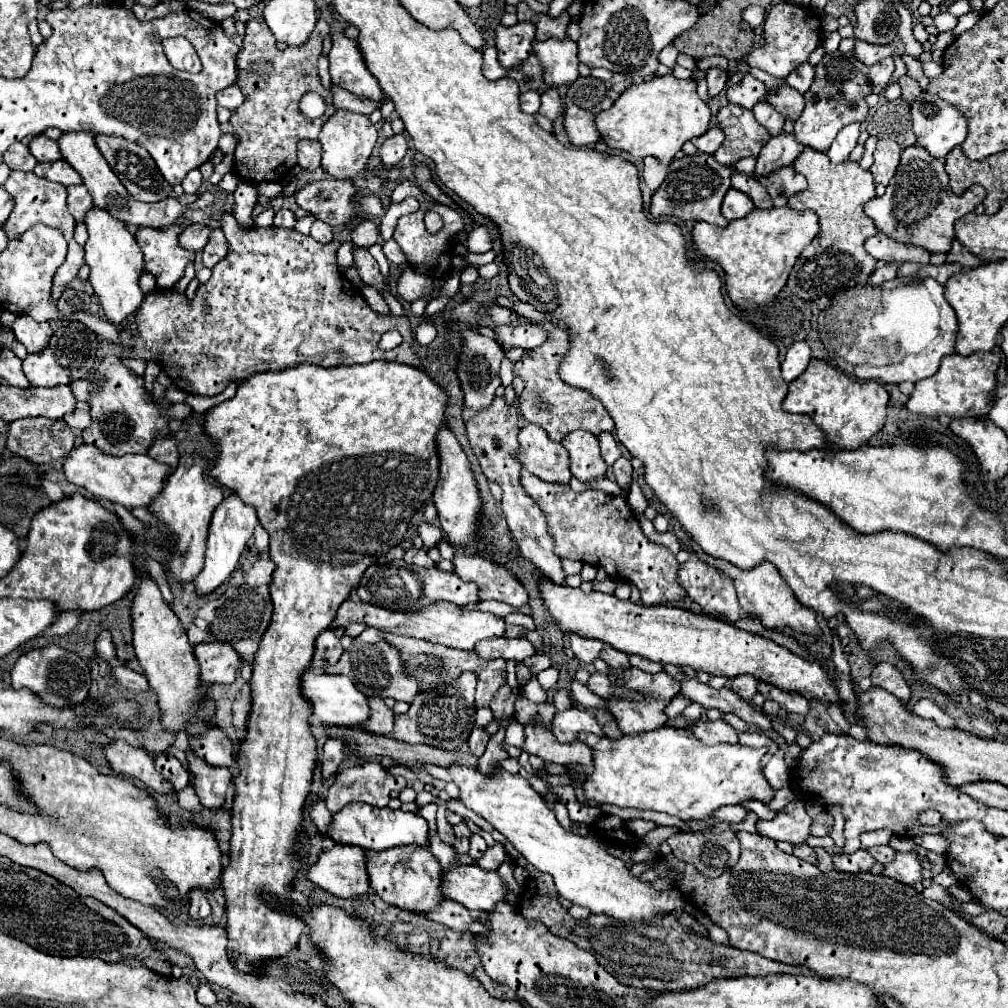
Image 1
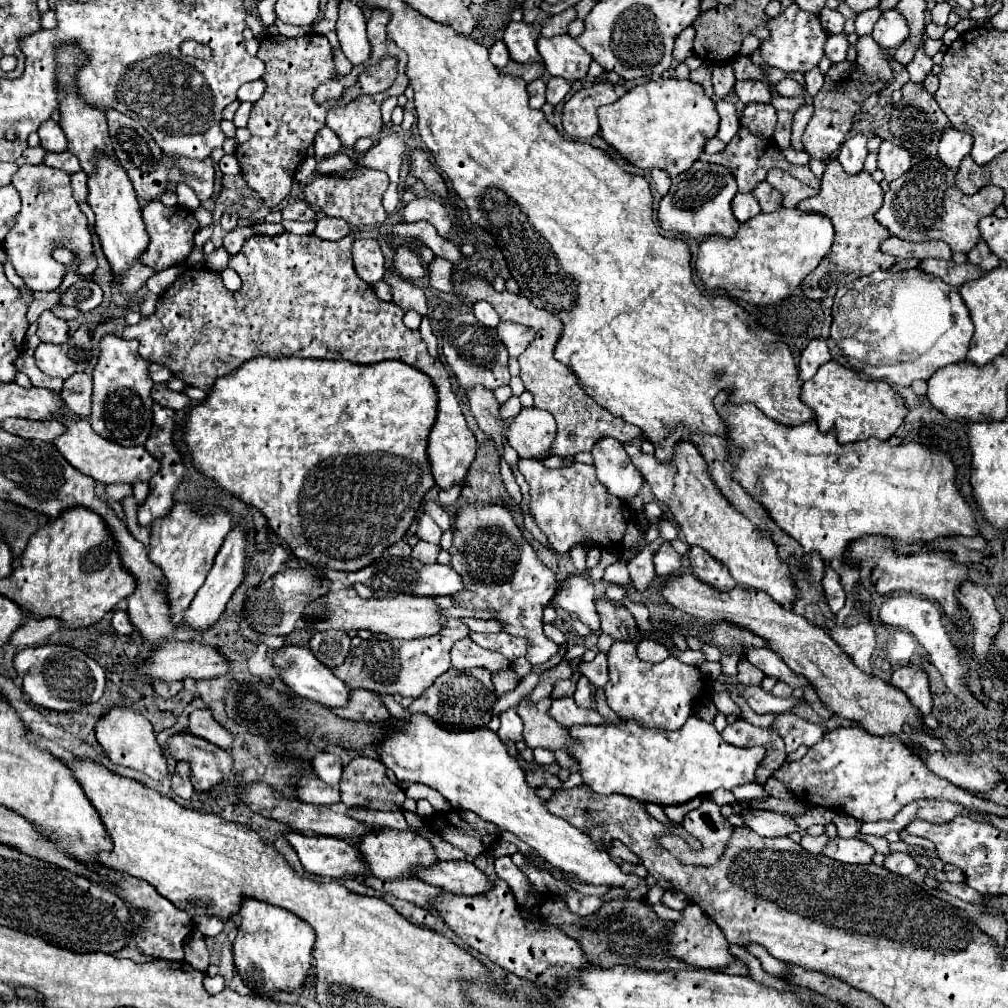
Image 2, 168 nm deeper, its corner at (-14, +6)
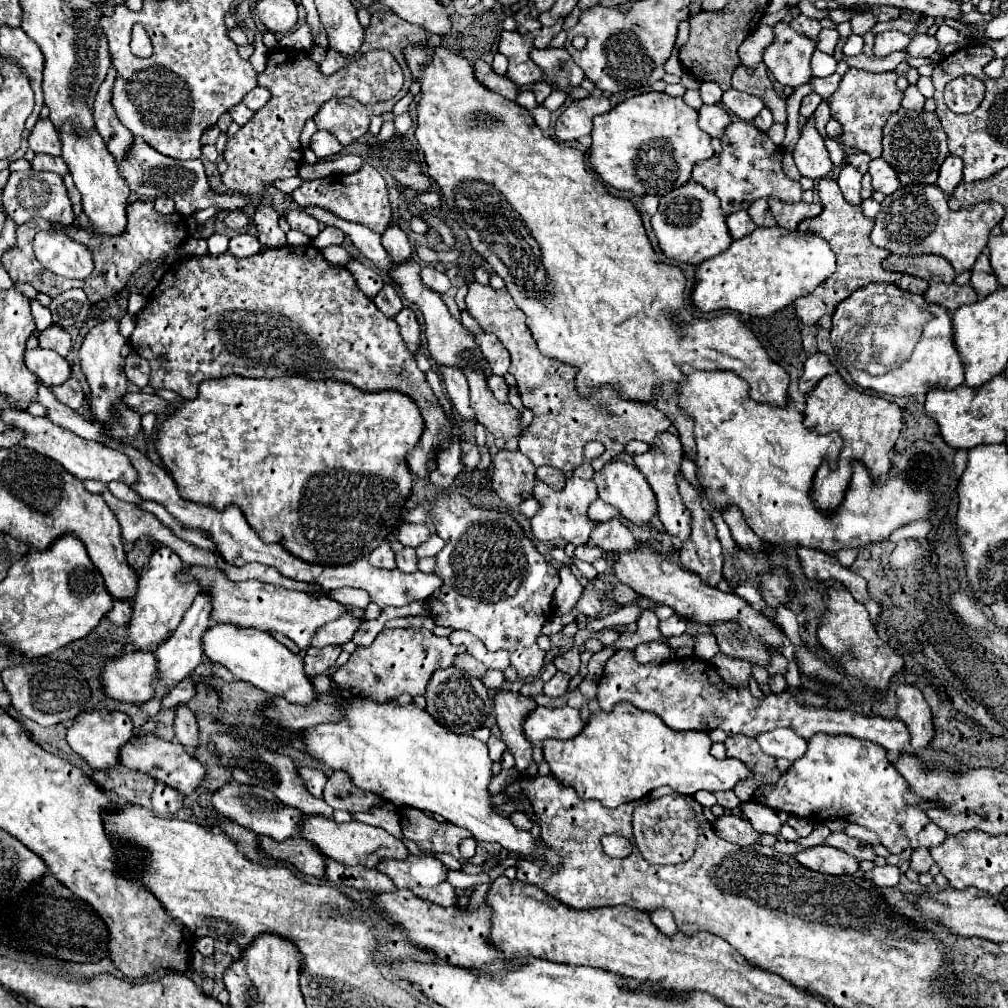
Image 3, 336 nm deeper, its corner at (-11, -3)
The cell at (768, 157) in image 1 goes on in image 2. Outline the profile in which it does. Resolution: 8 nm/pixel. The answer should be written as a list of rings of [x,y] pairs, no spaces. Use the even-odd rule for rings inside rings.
[[[783,168],[769,170],[769,174],[767,174],[765,180],[783,194],[783,206],[787,206],[787,208],[793,208],[793,206],[797,206],[801,200],[817,194],[817,190],[811,190],[811,188],[805,186],[803,182],[795,180],[795,176],[787,174],[787,170],[783,170]]]

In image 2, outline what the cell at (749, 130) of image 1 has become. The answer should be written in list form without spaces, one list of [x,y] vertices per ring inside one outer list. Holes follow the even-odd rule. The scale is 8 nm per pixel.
[[[747,104],[739,118],[741,126],[751,130],[751,134],[759,134],[767,140],[773,138],[777,112],[771,104]]]

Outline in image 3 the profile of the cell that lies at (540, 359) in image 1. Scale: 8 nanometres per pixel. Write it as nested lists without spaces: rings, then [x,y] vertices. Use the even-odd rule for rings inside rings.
[[[476,281],[470,283],[466,311],[486,333],[494,333],[510,353],[510,373],[518,381],[522,403],[534,413],[530,427],[520,437],[520,451],[534,463],[534,467],[550,465],[562,471],[574,471],[584,463],[584,445],[598,439],[604,443],[606,451],[592,461],[592,469],[600,471],[604,463],[616,459],[624,451],[624,443],[638,439],[650,445],[656,433],[666,431],[672,425],[670,419],[654,405],[622,399],[616,387],[600,387],[600,391],[592,391],[592,395],[580,395],[576,391],[576,369],[572,365],[548,359],[538,351],[536,341],[524,323],[524,313],[512,303],[506,289],[492,289],[490,285],[480,285]]]

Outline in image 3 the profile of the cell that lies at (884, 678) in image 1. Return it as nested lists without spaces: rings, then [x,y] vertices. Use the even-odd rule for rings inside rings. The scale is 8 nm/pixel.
[[[900,685],[898,697],[898,717],[906,723],[912,739],[912,747],[928,747],[934,737],[934,723],[930,707],[924,695],[912,685]]]

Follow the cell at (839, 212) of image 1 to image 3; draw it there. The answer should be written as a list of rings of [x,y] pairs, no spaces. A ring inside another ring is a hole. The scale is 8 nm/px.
[[[820,179],[818,183],[818,195],[820,195],[820,203],[822,203],[822,213],[814,219],[806,219],[798,225],[798,229],[802,233],[814,233],[820,235],[822,239],[828,241],[830,249],[836,255],[836,273],[826,279],[812,295],[808,297],[800,297],[796,299],[794,307],[796,307],[796,317],[808,325],[816,325],[824,315],[832,315],[836,305],[846,299],[848,295],[852,295],[854,291],[858,291],[860,287],[866,287],[868,283],[900,283],[902,275],[900,273],[892,273],[892,271],[884,271],[882,269],[882,261],[890,255],[890,251],[876,247],[874,243],[870,243],[870,231],[874,227],[872,219],[866,219],[860,211],[860,205],[850,205],[844,201],[842,191],[838,187],[838,183],[834,179]]]

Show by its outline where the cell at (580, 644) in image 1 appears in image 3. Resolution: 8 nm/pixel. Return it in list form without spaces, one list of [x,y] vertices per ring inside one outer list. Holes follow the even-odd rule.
[[[560,565],[558,575],[560,575],[560,585],[554,593],[554,607],[556,607],[558,613],[568,613],[568,611],[574,609],[574,605],[580,599],[580,593],[582,593],[584,587],[574,577],[572,569],[566,567],[566,565]]]

